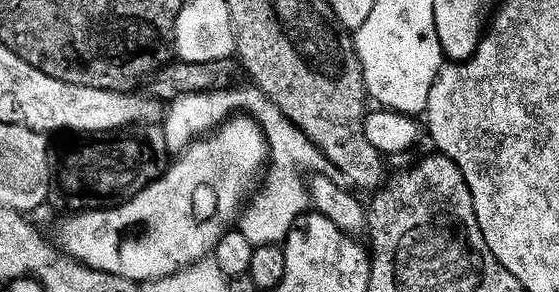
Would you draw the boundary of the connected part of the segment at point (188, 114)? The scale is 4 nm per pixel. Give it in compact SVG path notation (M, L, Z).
M245 84L243 88L225 87L209 90L207 93L187 93L172 99L161 124L165 142L171 150L178 149L199 133L210 131L214 126L220 125L236 112L250 114L262 125L263 131L267 134L277 132L281 126L283 127L281 110L277 105L257 86Z

